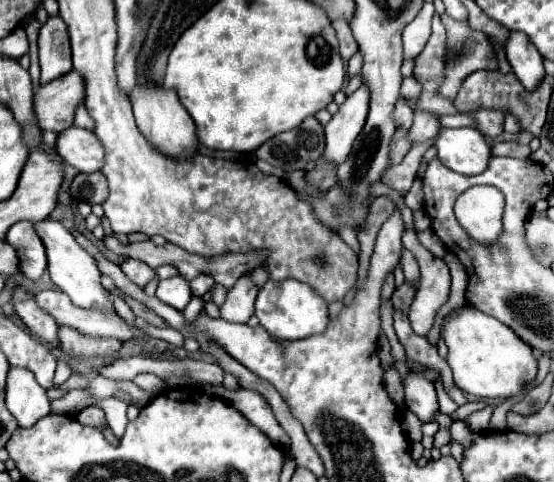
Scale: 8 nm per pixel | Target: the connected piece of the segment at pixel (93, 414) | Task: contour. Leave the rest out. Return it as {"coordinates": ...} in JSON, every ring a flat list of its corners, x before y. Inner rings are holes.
{"coordinates":[[91,405,91,407,85,407,79,415,77,415,77,421,79,423,83,423,83,425,93,425,93,427,97,427,111,443,119,443,119,439,113,435,113,431,107,427,107,421,105,421,105,413,103,413,103,409,99,409,99,407,95,407,95,405]]}

